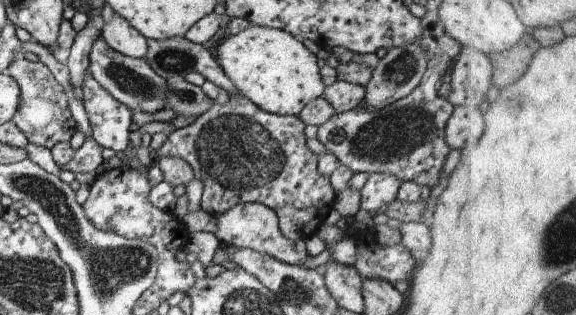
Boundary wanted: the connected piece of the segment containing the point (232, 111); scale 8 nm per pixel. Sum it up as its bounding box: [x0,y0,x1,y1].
[155,93,336,241]

